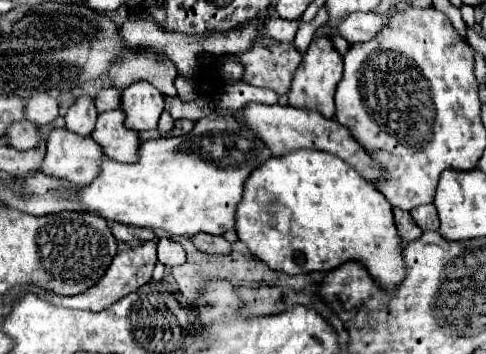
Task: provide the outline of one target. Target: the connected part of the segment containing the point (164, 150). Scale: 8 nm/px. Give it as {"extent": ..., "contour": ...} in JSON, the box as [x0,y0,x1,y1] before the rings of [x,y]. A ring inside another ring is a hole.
{"extent":[79,114,273,236],"contour":[[[209,114],[207,118],[197,120],[195,128],[185,136],[143,142],[137,164],[121,164],[111,158],[103,158],[101,174],[93,184],[79,190],[79,200],[87,212],[99,214],[109,222],[141,228],[163,228],[173,236],[195,236],[199,232],[219,236],[235,228],[235,210],[243,196],[243,184],[249,174],[269,158],[273,158],[273,154],[263,140],[259,140],[259,136],[255,136],[249,128],[241,126],[233,116],[225,118],[221,114]]]}

